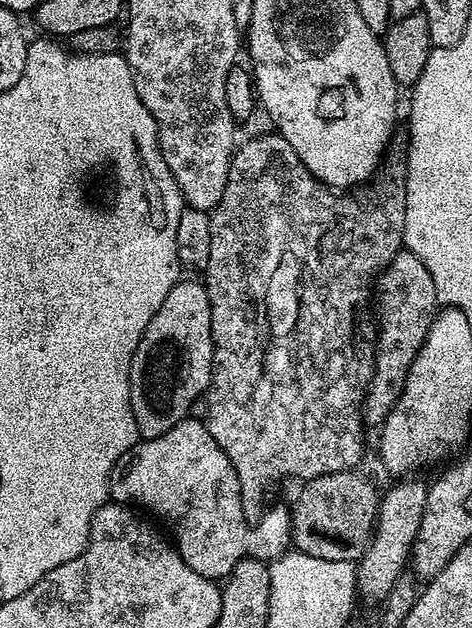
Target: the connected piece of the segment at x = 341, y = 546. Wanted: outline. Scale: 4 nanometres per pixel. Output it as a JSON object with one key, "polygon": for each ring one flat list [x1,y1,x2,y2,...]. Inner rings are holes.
{"polygon":[[361,470,348,472,328,472,319,478,311,478,300,485,301,493,297,501,291,504,290,534,292,547,298,552,314,556,320,560,343,562,344,560,358,561,367,550,373,537,373,527,377,525,377,511,381,505,379,488,372,484]]}

